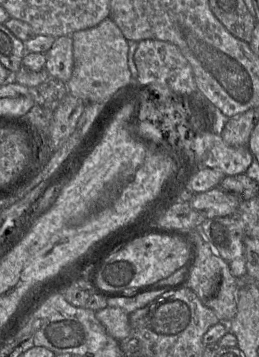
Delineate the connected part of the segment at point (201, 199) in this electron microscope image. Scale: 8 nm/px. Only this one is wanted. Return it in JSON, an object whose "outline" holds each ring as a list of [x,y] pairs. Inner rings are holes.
{"outline":[[[217,186],[206,192],[196,193],[189,203],[205,219],[210,219],[235,214],[241,201],[238,196]]]}

